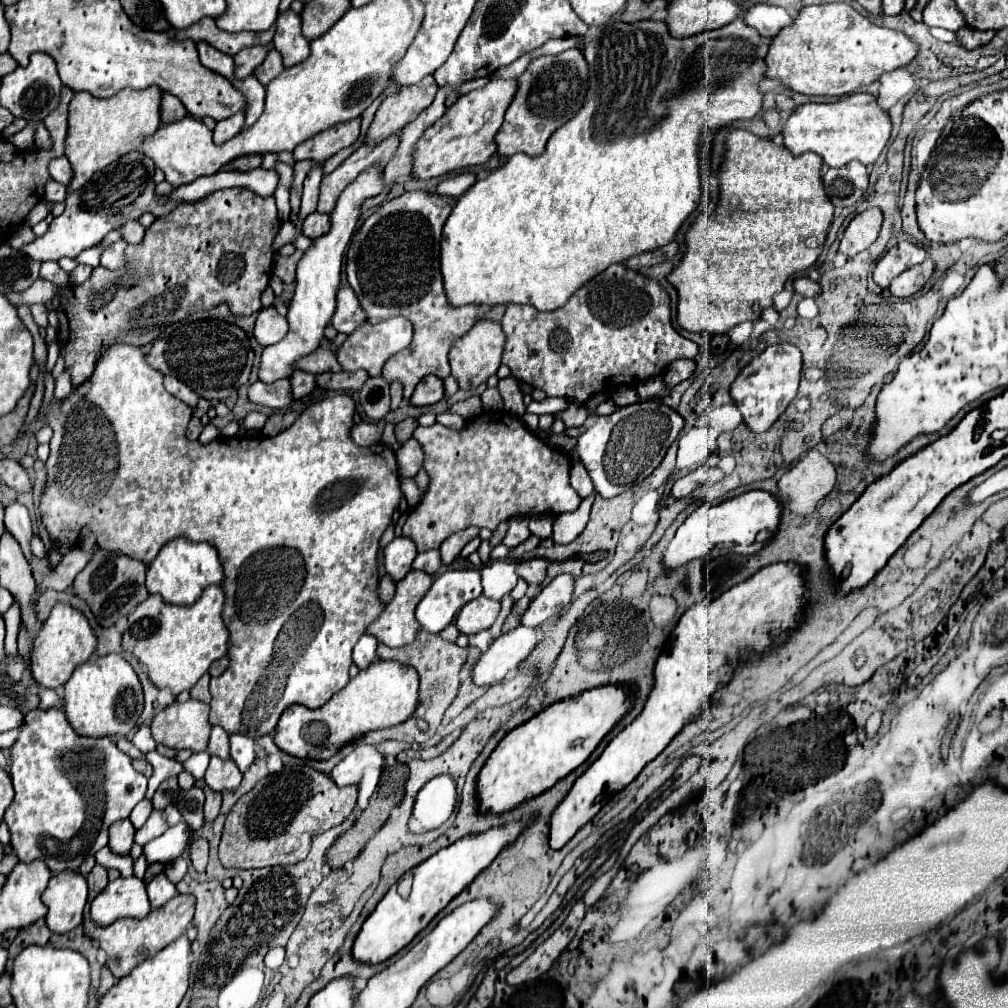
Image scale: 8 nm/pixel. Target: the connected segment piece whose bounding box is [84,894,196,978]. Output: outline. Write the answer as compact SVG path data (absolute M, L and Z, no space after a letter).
M176 894L164 906L150 910L150 914L142 920L122 918L108 926L98 926L94 920L90 920L90 912L86 910L84 912L84 928L86 928L86 934L90 938L98 940L100 948L106 952L108 970L116 978L122 978L122 976L130 974L130 970L136 968L140 962L144 962L146 958L152 958L156 952L160 952L164 946L168 946L172 940L176 940L178 936L182 936L186 932L186 928L190 926L192 918L194 918L194 902L196 902L196 898L192 894Z

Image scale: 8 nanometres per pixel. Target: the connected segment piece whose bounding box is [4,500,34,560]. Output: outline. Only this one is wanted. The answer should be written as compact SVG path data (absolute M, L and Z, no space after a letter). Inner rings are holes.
M18 500L10 502L8 506L4 506L4 524L6 530L10 534L14 534L14 538L20 542L24 556L30 560L34 558L30 552L30 538L32 538L32 522L30 522L30 514L28 508L24 504L20 504Z

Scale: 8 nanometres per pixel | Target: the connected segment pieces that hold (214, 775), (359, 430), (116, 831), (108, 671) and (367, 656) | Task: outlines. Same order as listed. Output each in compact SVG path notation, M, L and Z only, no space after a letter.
M212 756L204 780L212 790L218 790L218 792L220 790L234 790L240 786L242 772L238 770L238 766L232 758L222 760L218 756Z
M362 422L362 424L356 424L352 428L352 440L358 444L358 446L372 446L372 444L378 444L380 442L380 436L382 436L382 430L384 430L384 424L374 424L374 422Z
M118 820L112 824L110 828L110 842L108 846L116 852L116 854L128 854L130 846L132 846L132 836L134 836L134 826L132 822L126 820Z
M108 654L78 666L64 688L64 714L82 736L126 736L138 724L144 706L142 686L134 668L120 654Z
M362 634L360 640L356 642L356 646L354 646L354 664L360 670L368 668L374 662L374 658L376 658L376 644L378 644L378 640L372 634Z

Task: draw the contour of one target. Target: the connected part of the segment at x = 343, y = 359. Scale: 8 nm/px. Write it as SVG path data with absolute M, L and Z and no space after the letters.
M390 318L378 324L362 324L358 326L348 338L346 342L340 346L340 352L336 352L342 370L366 370L370 376L380 376L384 362L394 356L396 352L404 350L412 340L412 324L406 318Z

